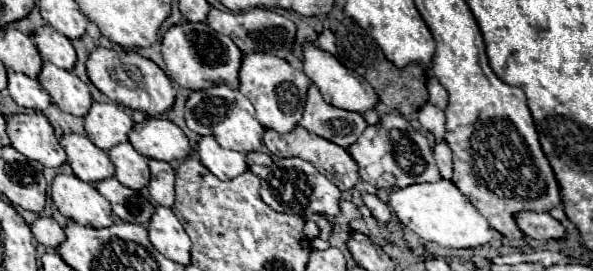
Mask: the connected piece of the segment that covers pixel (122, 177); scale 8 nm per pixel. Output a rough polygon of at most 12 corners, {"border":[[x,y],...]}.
{"border":[[129,142],[109,150],[115,178],[131,190],[149,184],[147,158]]}

